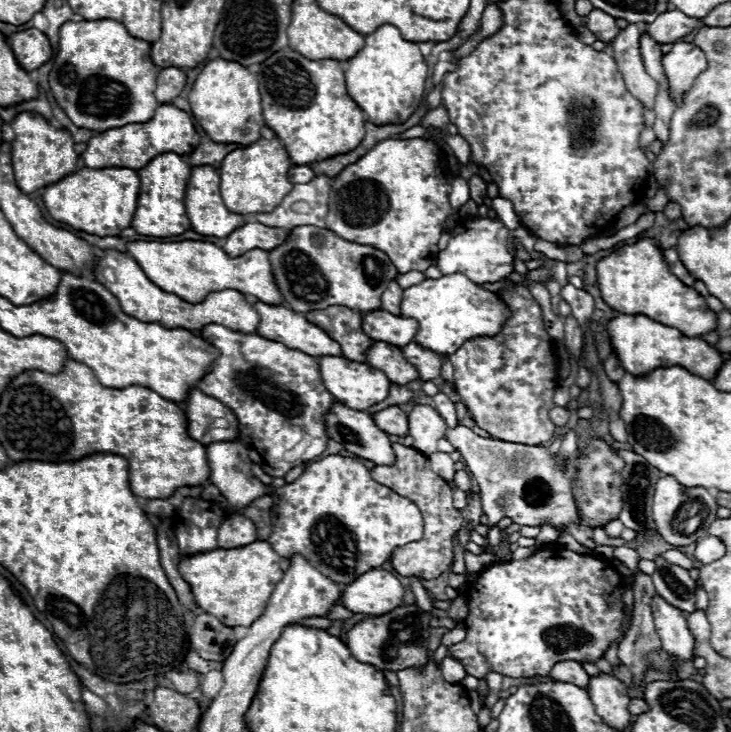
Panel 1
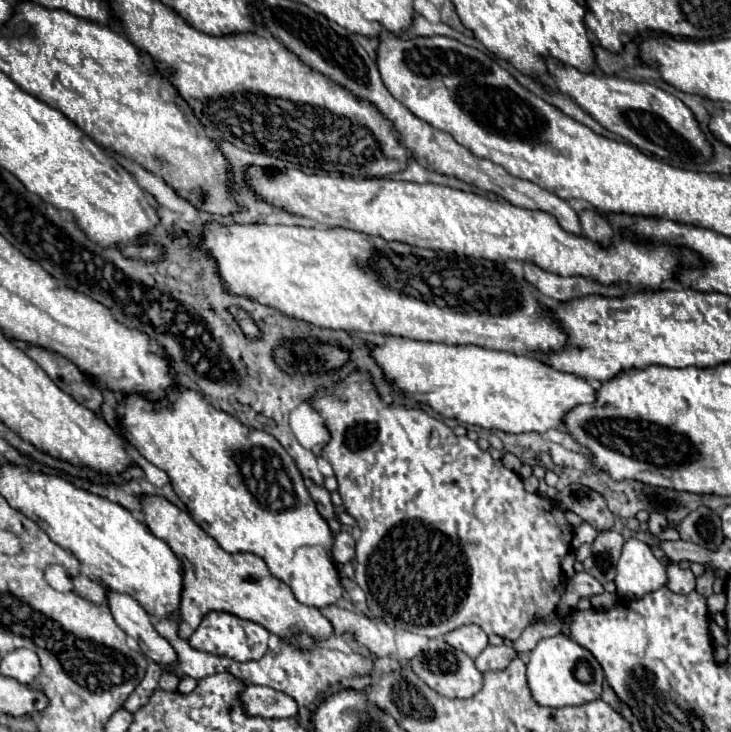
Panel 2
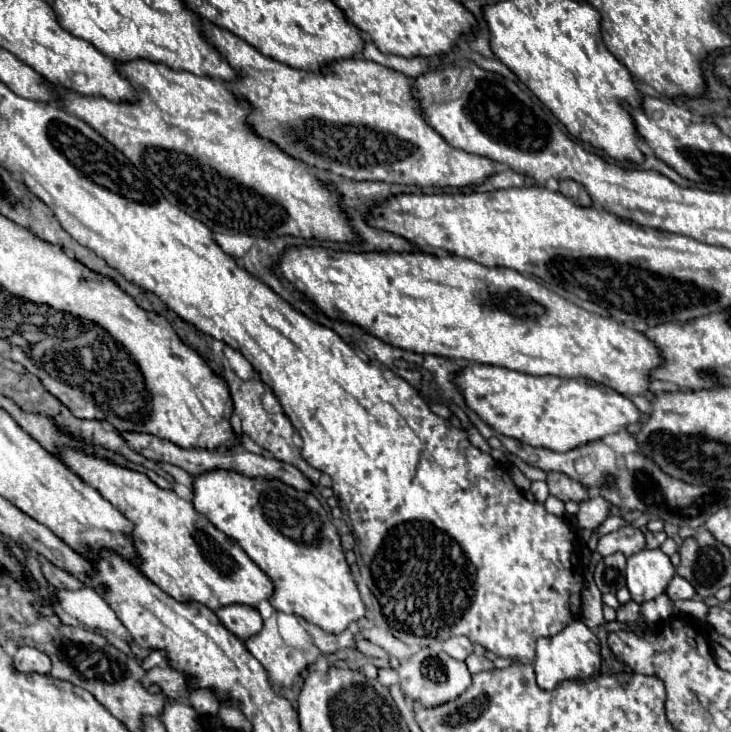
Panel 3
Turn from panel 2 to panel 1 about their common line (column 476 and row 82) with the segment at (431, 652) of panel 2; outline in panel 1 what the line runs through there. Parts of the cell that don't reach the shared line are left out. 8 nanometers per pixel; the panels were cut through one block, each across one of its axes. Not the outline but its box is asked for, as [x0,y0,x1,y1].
[664,42,706,104]

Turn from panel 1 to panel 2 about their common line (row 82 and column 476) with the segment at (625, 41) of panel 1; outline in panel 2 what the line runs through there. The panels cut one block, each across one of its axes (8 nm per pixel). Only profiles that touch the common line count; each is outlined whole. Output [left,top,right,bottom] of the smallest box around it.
[444,624,488,658]

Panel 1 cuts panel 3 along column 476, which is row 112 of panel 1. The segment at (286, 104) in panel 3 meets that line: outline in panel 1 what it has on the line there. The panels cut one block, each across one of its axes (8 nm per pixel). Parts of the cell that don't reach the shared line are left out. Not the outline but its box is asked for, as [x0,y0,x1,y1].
[82,104,200,170]

